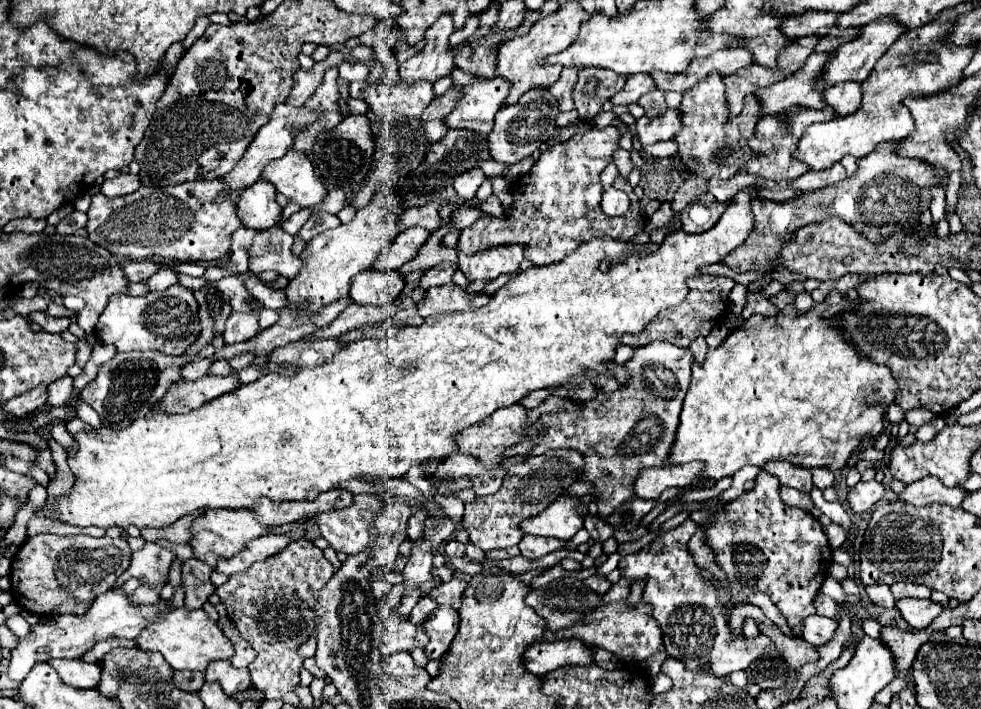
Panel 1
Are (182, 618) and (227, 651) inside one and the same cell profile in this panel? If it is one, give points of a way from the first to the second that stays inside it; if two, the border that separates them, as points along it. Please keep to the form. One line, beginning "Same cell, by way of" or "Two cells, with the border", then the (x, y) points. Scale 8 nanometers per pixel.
Same cell, by way of (203, 634)

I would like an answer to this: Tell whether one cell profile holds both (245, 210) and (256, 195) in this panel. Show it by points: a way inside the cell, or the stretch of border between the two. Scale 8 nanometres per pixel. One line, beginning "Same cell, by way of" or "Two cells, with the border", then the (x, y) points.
Same cell, by way of (252, 203)

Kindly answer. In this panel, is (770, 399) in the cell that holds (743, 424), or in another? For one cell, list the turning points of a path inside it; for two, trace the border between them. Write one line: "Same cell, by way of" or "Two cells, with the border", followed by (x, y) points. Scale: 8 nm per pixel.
Same cell, by way of (751, 410)

